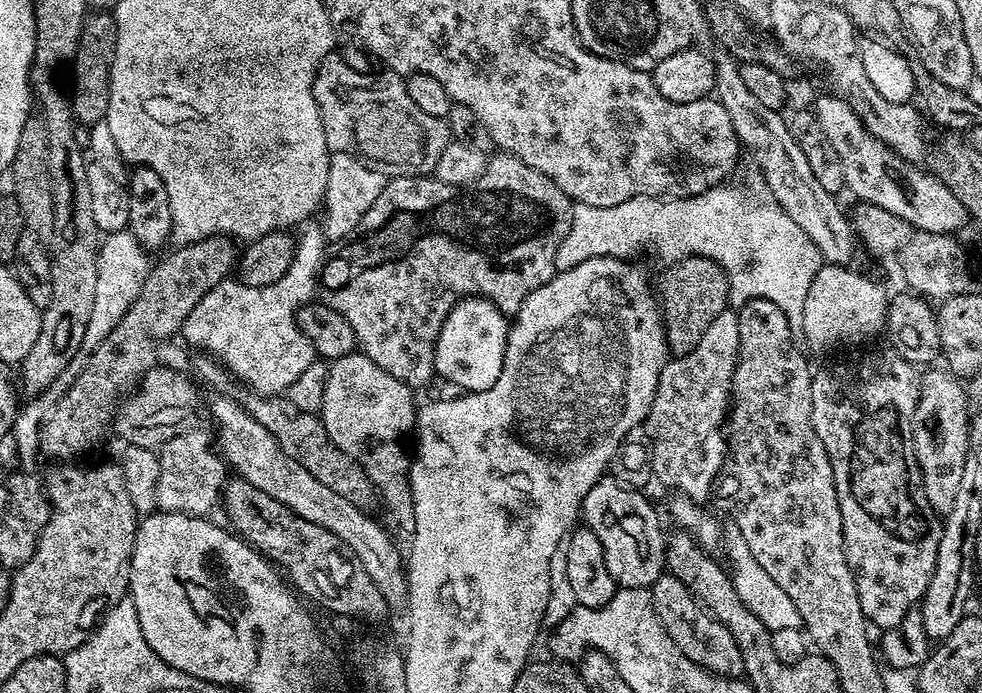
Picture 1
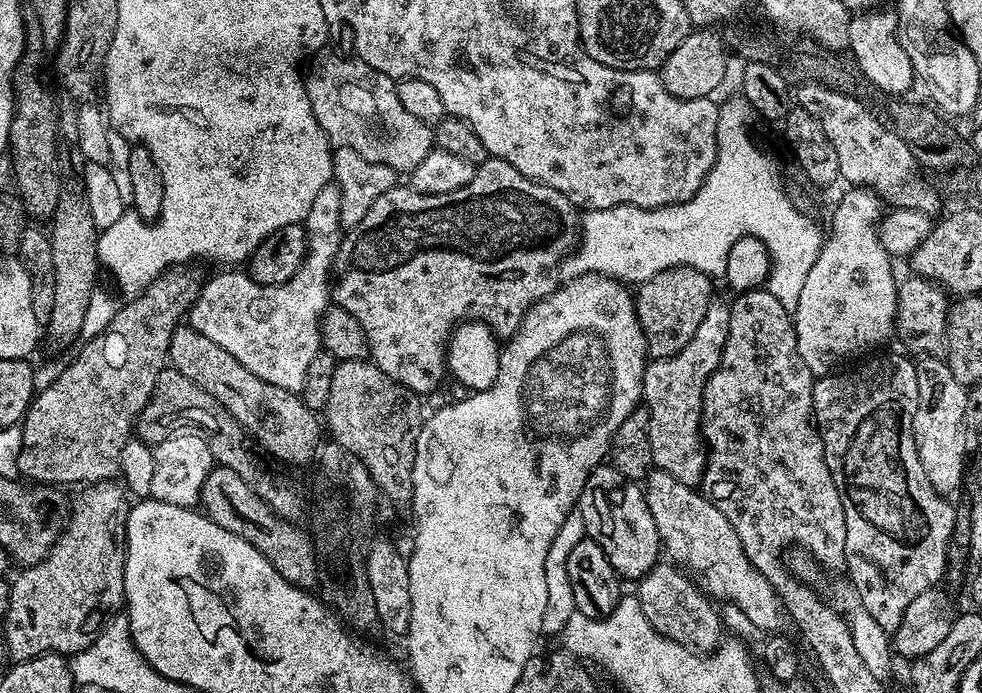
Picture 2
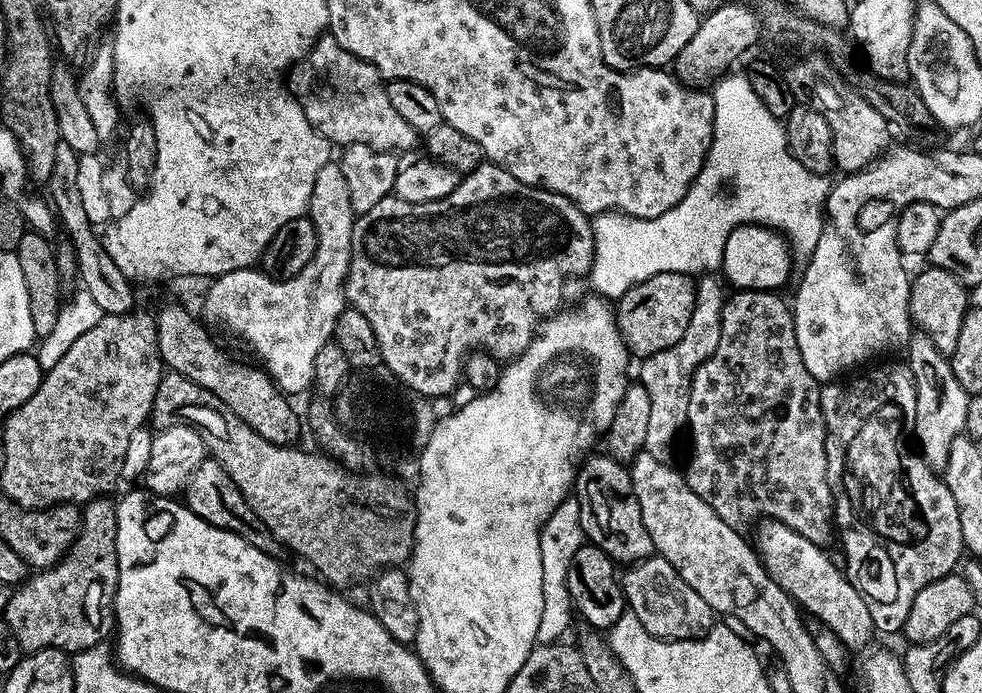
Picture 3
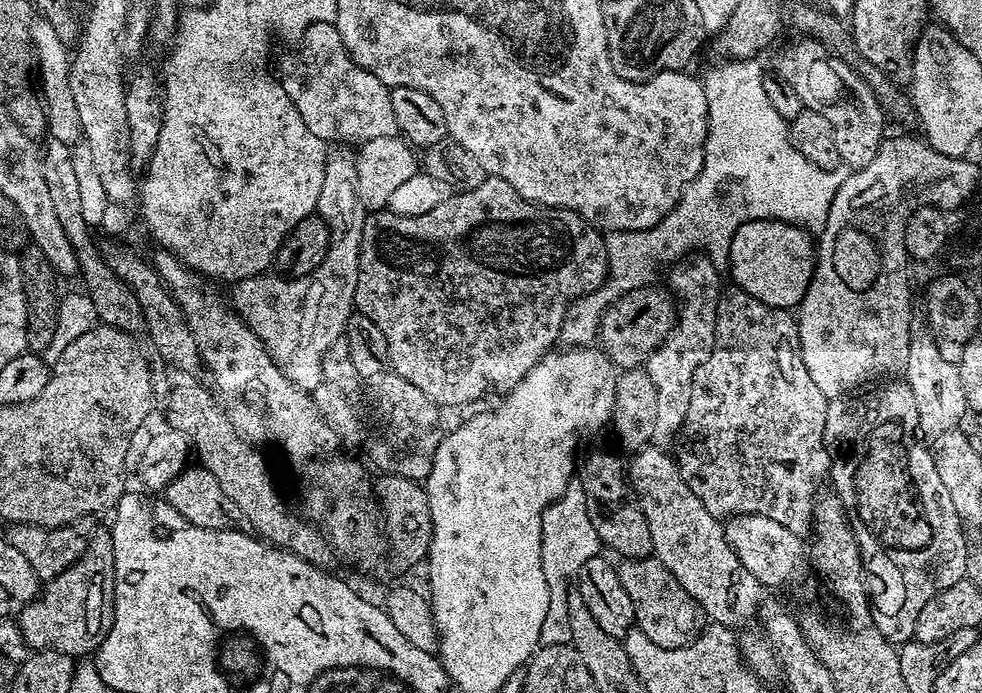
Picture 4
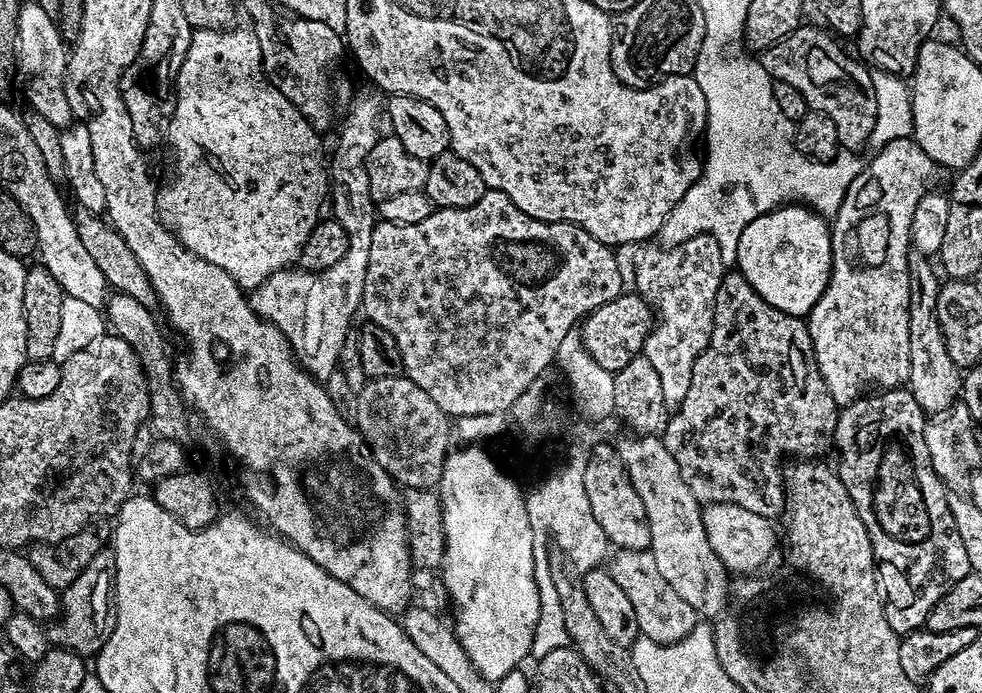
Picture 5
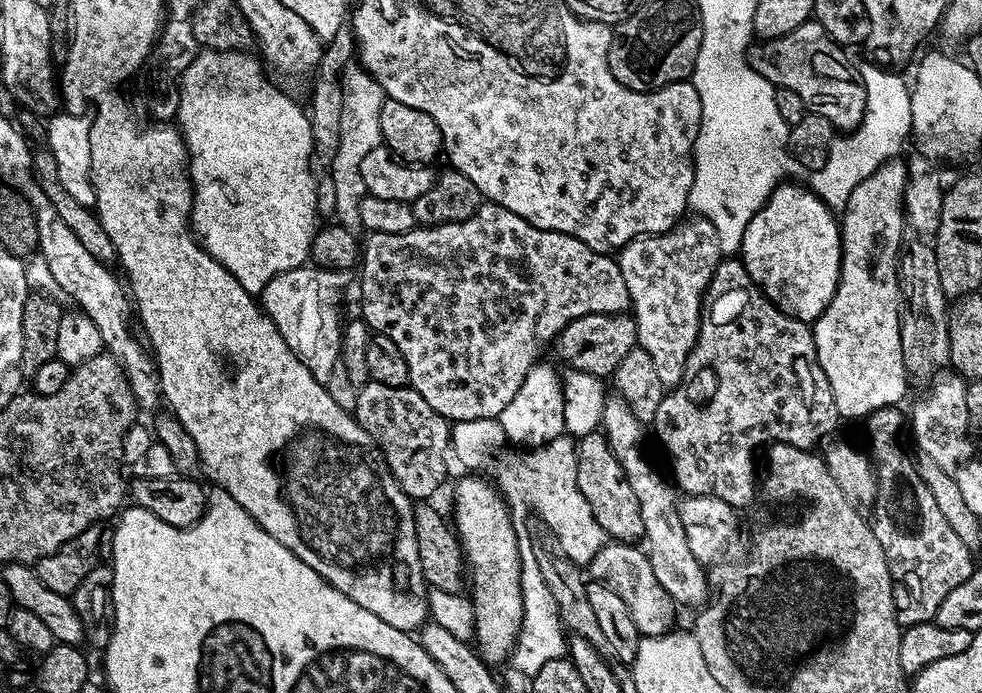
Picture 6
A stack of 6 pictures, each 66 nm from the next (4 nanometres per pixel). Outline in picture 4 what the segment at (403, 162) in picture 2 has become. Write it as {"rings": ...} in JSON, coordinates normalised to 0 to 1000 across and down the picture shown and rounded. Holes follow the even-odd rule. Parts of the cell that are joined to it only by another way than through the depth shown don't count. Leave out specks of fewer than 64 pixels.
{"rings":[[[320,32],[310,45],[304,63],[305,69],[299,71],[298,75],[286,78],[283,114],[287,130],[291,130],[295,147],[303,159],[316,193],[334,208],[348,203],[366,211],[373,203],[380,203],[381,199],[397,198],[406,192],[404,170],[401,169],[400,154],[397,153],[399,136],[395,123],[390,121],[381,107],[377,107],[377,101],[365,95],[360,84],[356,84],[348,61],[348,49],[344,49],[341,33]]]}

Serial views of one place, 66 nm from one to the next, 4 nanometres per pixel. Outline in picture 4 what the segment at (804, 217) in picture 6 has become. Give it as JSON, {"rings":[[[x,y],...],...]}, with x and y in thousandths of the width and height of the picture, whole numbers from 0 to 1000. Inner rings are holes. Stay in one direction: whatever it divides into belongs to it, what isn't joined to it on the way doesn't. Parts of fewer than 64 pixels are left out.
{"rings":[[[765,317],[747,338],[741,362],[740,385],[745,387],[745,404],[751,417],[789,444],[810,446],[822,424],[826,413],[827,397],[831,388],[832,365],[829,362],[829,346],[813,323],[801,323],[798,317]]]}

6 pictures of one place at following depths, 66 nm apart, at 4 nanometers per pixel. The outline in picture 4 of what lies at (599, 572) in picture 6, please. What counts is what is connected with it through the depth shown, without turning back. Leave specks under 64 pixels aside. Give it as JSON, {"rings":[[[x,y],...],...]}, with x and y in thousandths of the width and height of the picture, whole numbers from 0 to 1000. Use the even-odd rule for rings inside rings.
{"rings":[[[667,801],[655,802],[653,808],[636,807],[629,820],[633,851],[642,857],[642,869],[646,869],[647,905],[662,926],[675,935],[695,935],[704,929],[719,906],[717,876],[695,846],[682,823],[678,823],[675,811]]]}

